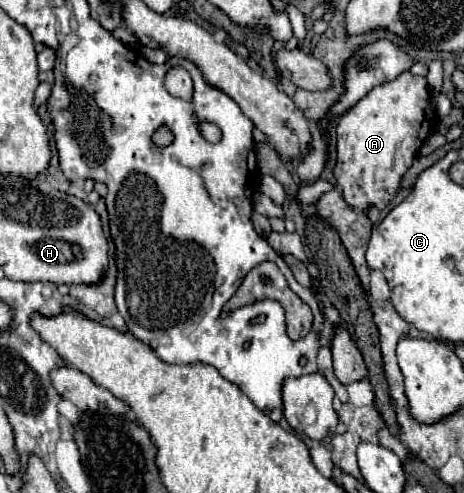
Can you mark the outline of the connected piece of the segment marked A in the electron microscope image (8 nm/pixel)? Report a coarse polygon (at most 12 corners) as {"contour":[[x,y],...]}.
{"contour":[[401,73],[337,123],[349,207],[385,209],[431,131],[427,79]]}

